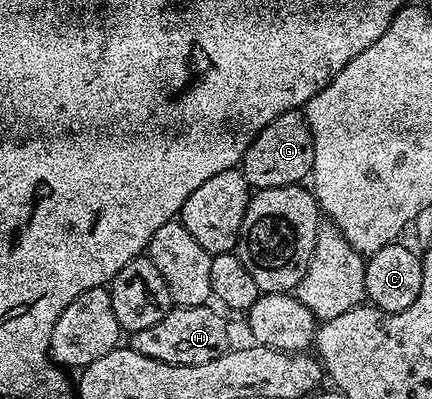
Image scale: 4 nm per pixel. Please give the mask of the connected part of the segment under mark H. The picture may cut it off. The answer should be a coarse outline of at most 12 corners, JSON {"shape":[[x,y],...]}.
{"shape":[[208,304],[173,306],[130,347],[158,362],[202,366],[229,351]]}

